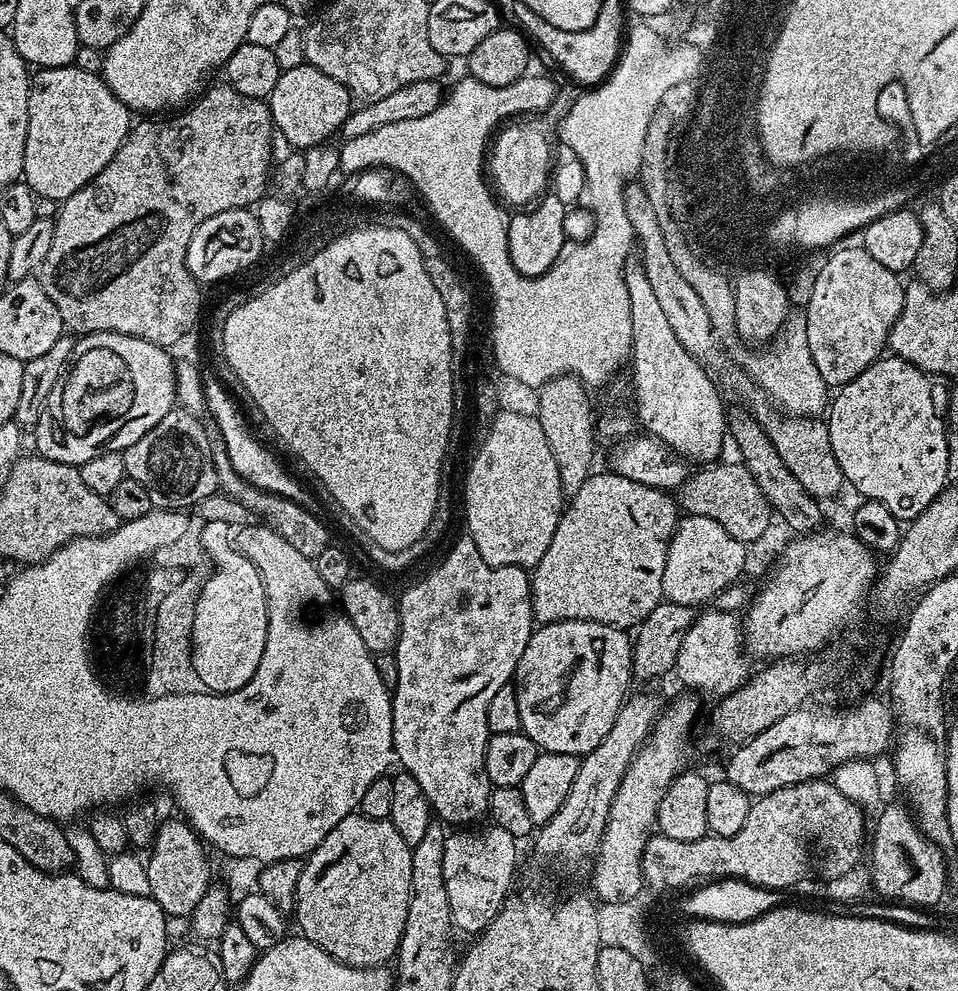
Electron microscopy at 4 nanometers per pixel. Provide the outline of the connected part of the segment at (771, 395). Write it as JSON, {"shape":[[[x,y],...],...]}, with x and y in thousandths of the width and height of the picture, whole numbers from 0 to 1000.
{"shape":[[[837,325],[813,332],[808,344],[794,351],[797,351],[794,355],[785,355],[775,363],[781,382],[814,416],[825,420],[855,421],[865,411],[866,393],[862,385],[858,385],[854,369],[850,369],[846,345],[841,345],[841,335],[837,335]]]}

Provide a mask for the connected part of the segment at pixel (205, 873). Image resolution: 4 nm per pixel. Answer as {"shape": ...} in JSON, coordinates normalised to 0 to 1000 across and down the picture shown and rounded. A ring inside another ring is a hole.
{"shape":[[[188,825],[168,826],[167,836],[152,864],[152,875],[157,886],[154,903],[161,910],[165,910],[165,914],[169,914],[172,924],[199,925],[211,902],[215,902],[215,898],[222,891],[221,876],[217,873],[217,864],[213,859],[214,853],[199,831]]]}

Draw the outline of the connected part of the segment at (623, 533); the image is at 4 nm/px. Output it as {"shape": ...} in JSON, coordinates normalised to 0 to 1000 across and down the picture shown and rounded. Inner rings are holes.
{"shape":[[[638,474],[619,475],[608,486],[585,518],[582,535],[570,559],[554,574],[555,621],[561,631],[615,626],[642,634],[663,635],[693,605],[691,579],[695,575],[695,559],[701,549],[701,540],[708,532],[708,514],[705,504],[696,495],[659,485]]]}

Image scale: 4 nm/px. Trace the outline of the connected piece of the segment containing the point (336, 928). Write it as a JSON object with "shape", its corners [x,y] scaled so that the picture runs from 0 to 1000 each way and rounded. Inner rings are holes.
{"shape":[[[368,821],[357,825],[357,829],[353,829],[353,834],[349,834],[349,838],[344,838],[344,842],[340,842],[340,846],[336,846],[336,850],[329,856],[325,862],[316,869],[314,885],[311,886],[309,909],[307,913],[307,921],[309,920],[309,928],[313,931],[312,939],[324,951],[328,951],[336,959],[340,959],[340,963],[344,963],[350,969],[356,969],[359,973],[364,973],[371,977],[396,977],[404,974],[405,968],[412,966],[418,959],[418,948],[422,941],[424,934],[424,922],[428,914],[428,902],[430,895],[428,894],[428,874],[430,873],[430,855],[424,850],[420,850],[420,842],[415,842],[415,838],[411,838],[408,827],[391,827],[390,825],[382,825],[375,821]]]}

